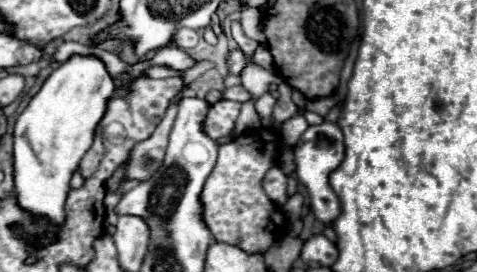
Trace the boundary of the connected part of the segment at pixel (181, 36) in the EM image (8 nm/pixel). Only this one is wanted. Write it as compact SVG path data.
M180 28L178 32L173 36L173 43L178 48L194 48L200 40L200 34L196 30L190 30L190 28Z

